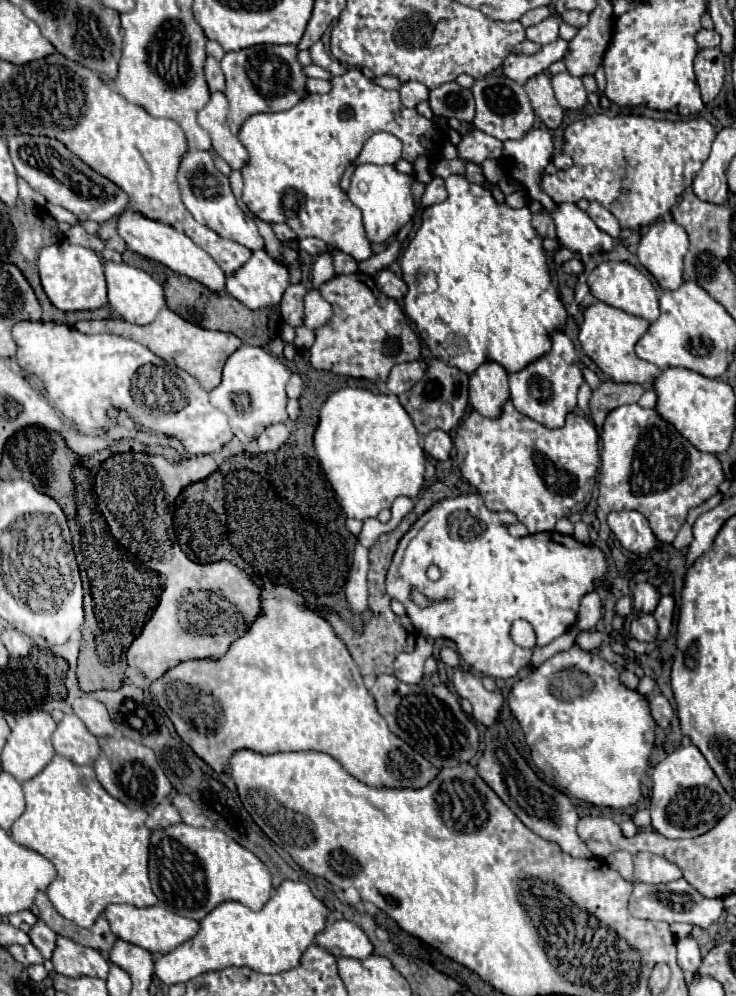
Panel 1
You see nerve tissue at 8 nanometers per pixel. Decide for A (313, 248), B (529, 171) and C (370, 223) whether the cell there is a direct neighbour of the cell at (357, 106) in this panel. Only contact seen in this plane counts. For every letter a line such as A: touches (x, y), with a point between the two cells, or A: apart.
A: touches (319, 238)
B: apart
C: touches (361, 217)

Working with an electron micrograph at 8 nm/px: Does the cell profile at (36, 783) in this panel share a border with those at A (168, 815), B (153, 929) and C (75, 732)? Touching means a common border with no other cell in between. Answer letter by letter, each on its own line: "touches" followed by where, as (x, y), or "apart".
A: touches (146, 824)
B: touches (129, 904)
C: touches (72, 761)

